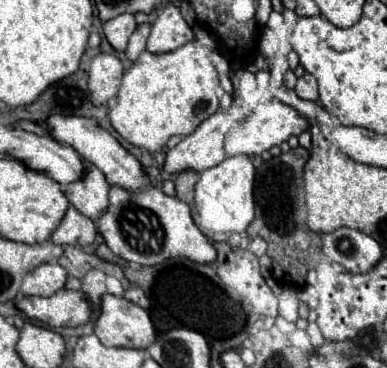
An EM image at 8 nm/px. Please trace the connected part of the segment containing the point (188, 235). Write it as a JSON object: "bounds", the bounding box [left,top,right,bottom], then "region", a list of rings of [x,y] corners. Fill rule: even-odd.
{"bounds":[96,185,216,265],"region":[[[118,185],[110,187],[108,207],[96,219],[96,227],[112,253],[130,263],[156,265],[168,257],[188,257],[196,263],[211,264],[216,259],[216,249],[196,227],[190,207],[154,185],[140,191],[128,191]]]}

